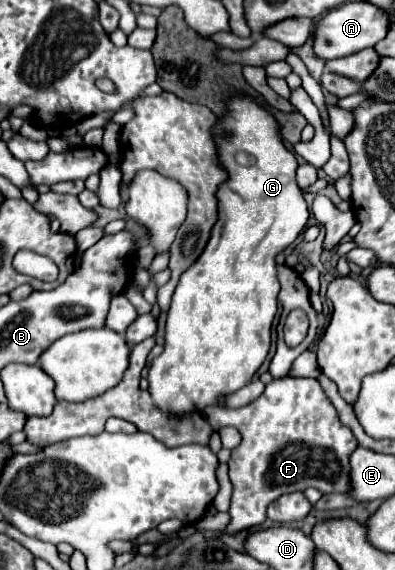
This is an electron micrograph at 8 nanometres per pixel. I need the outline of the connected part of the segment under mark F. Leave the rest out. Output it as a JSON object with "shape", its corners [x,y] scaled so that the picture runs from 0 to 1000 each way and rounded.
{"shape":[[[727,660],[691,665],[681,679],[651,696],[641,707],[605,718],[559,718],[524,714],[514,721],[519,735],[539,754],[565,747],[595,749],[610,760],[610,777],[585,788],[580,805],[580,840],[590,847],[585,868],[585,918],[575,921],[575,935],[595,935],[610,928],[630,928],[661,921],[671,914],[676,886],[696,879],[716,865],[772,861],[777,854],[797,854],[813,865],[873,865],[884,854],[884,798],[904,788],[904,770],[894,760],[858,739],[848,714],[818,689],[803,665]]]}

